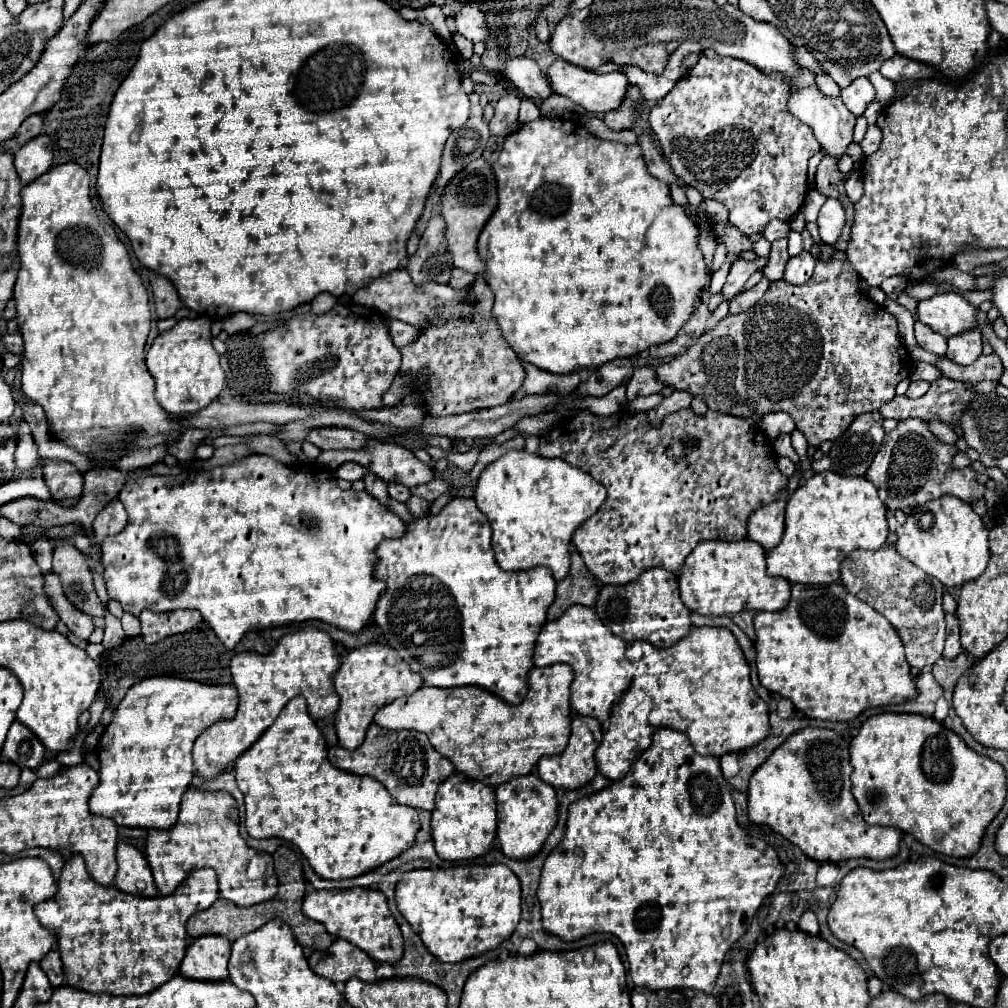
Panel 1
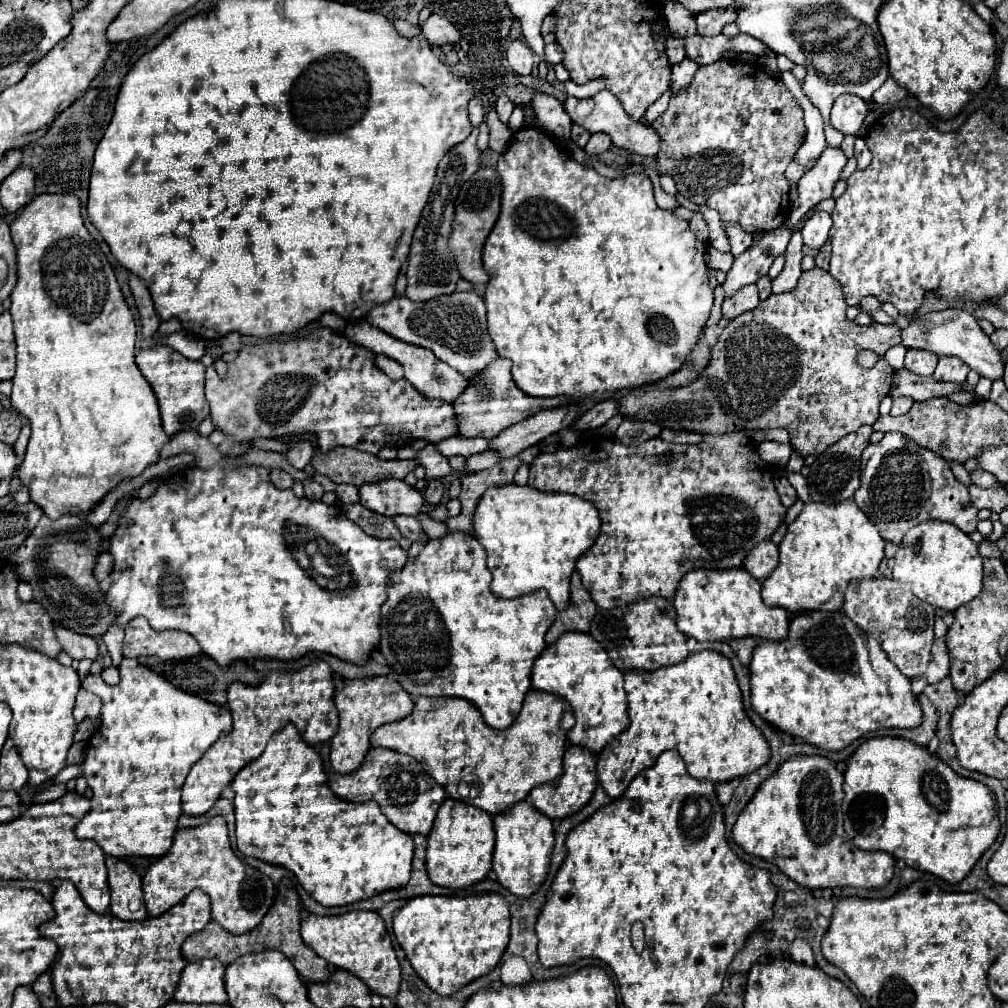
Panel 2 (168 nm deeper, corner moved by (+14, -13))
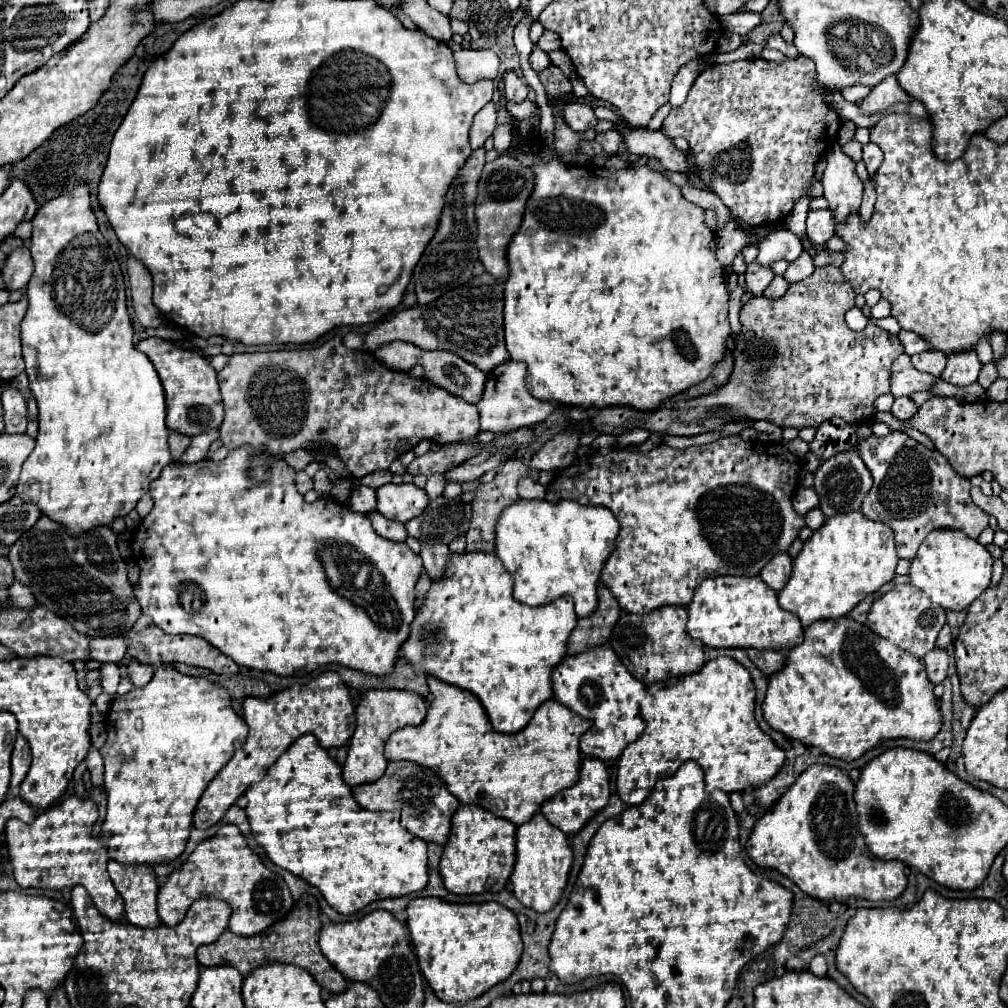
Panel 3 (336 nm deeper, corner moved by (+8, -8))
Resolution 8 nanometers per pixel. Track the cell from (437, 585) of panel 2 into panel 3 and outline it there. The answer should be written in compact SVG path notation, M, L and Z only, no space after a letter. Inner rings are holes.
M451 552L441 578L431 580L431 588L423 598L423 606L415 610L411 632L401 644L401 656L417 670L451 686L475 694L497 732L513 734L521 730L533 716L535 708L553 698L551 670L563 660L567 638L575 628L577 614L573 600L561 596L537 608L519 604L511 596L511 574L489 552Z

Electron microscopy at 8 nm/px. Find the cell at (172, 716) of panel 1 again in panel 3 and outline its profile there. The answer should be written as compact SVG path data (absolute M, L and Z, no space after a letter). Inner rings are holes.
M165 664L157 666L145 686L133 686L127 694L115 694L107 712L107 740L101 746L105 762L107 814L101 834L111 860L121 864L161 864L175 860L189 838L193 810L209 780L223 768L233 752L235 740L247 738L247 724L241 720L225 688L209 680L187 676Z

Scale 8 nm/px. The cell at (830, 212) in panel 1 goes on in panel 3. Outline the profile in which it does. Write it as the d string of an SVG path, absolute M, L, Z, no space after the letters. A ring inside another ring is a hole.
M829 208L811 210L807 216L807 236L813 244L823 246L835 234L835 216Z

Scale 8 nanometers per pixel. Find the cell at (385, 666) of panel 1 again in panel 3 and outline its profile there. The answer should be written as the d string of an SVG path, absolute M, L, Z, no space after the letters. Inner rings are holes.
M367 690L361 702L355 708L355 734L349 740L349 752L343 766L343 780L349 786L371 782L383 776L387 768L387 758L383 756L383 746L391 732L403 726L417 726L423 722L427 710L427 702L423 696L409 690Z

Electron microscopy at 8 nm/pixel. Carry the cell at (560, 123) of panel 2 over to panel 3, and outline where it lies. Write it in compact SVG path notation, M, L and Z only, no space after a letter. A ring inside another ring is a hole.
M581 102L563 104L563 114L565 114L565 122L575 132L585 132L597 124L593 108L587 104L581 104Z

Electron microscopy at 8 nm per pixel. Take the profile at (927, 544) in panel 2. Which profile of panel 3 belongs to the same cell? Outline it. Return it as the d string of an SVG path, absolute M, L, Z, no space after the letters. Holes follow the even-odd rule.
M933 530L923 540L915 558L911 560L909 578L911 584L921 588L935 604L945 610L965 610L981 592L991 584L993 556L977 540L969 538L961 530Z

